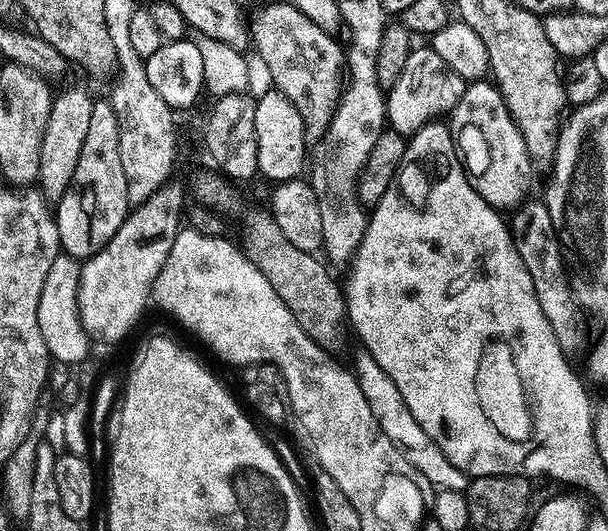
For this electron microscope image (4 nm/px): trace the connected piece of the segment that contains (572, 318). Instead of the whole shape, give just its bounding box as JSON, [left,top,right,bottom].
[510,201,580,352]

